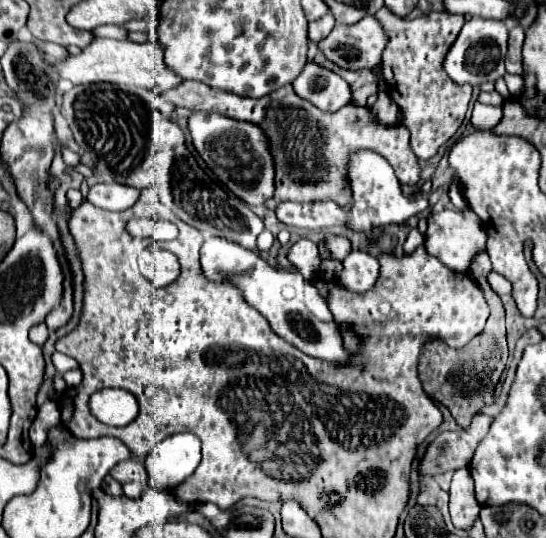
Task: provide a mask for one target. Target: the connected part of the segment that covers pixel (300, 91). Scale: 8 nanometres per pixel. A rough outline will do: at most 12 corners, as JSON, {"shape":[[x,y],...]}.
{"shape":[[308,63],[292,86],[322,111],[352,99],[346,81]]}

